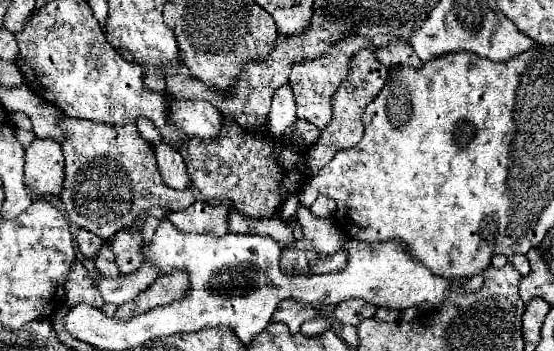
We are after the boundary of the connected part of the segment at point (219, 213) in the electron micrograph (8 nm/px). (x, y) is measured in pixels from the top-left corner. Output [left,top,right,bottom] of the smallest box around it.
[166,201,228,237]

